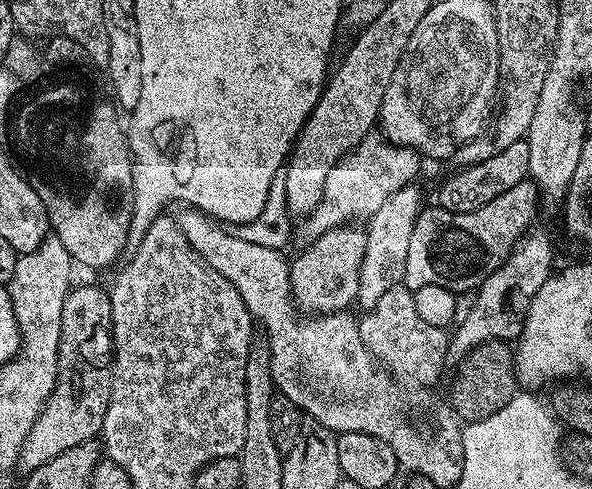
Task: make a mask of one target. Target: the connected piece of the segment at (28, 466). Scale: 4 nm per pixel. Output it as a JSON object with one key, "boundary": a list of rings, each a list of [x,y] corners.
{"boundary":[[[97,285],[70,288],[63,299],[63,323],[59,327],[59,359],[55,387],[23,439],[16,472],[34,473],[47,459],[55,459],[70,447],[94,440],[103,427],[111,403],[113,382],[113,320],[108,292]]]}

